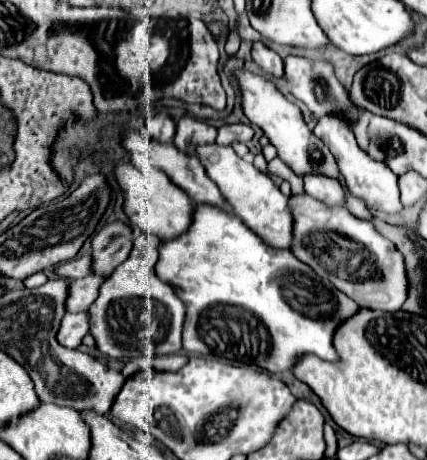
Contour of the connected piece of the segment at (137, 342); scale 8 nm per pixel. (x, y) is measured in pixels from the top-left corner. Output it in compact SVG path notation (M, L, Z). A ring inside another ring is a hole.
M139 235L133 241L133 249L129 257L111 273L107 281L103 281L99 289L99 297L93 301L89 307L89 333L93 335L97 349L113 359L133 359L133 357L143 357L151 359L155 355L157 341L161 341L161 355L169 353L179 353L181 351L181 323L185 319L185 305L175 297L175 291L171 285L159 281L155 277L155 261L157 261L157 247L159 239L151 235Z

